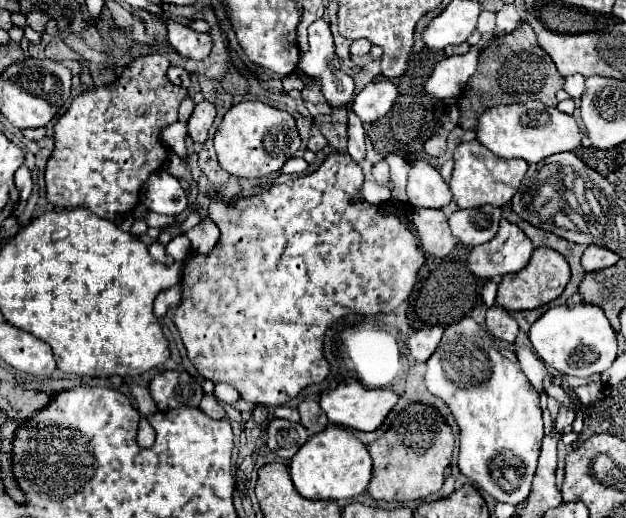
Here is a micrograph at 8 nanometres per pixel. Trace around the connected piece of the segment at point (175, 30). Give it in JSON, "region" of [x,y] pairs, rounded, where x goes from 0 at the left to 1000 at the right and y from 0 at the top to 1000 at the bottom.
{"region":[[[265,41],[268,79],[272,87],[294,110],[304,114],[329,114],[339,98],[339,71],[332,64],[313,64],[300,48]]]}

